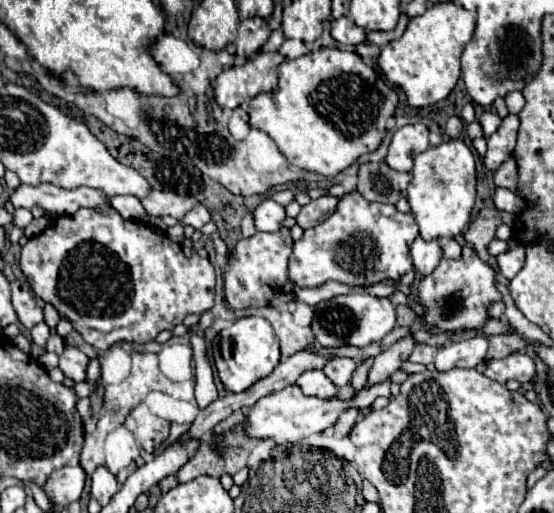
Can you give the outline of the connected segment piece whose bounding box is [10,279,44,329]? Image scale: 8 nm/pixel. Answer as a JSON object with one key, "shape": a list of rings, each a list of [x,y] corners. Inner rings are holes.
{"shape":[[[18,279],[10,281],[10,287],[12,287],[12,305],[16,309],[20,323],[24,327],[32,329],[36,323],[40,323],[44,319],[42,309],[36,305],[32,291],[28,287],[24,287]]]}

